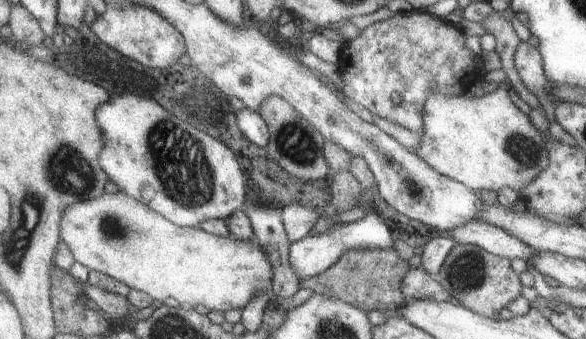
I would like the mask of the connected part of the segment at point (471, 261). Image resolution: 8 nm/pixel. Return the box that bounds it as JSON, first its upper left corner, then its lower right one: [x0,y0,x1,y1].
[437,244,525,318]

